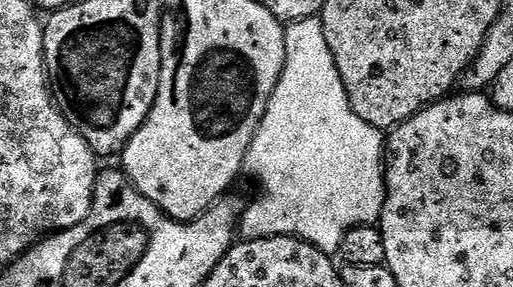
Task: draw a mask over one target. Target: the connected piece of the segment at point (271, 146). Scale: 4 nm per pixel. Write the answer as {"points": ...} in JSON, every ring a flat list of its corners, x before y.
{"points":[[310,16,309,18,305,18,304,20,293,20,290,21,286,25,285,28,285,66,283,67,283,73,281,74,281,78,277,82,277,86,273,90,273,94,269,98,269,102,267,103,267,109,265,110,265,114,261,118,261,122,259,123,259,128,255,132,255,137,253,138,253,142,249,146,249,150,247,151,247,157,245,158,245,162,243,163,243,167,245,169,246,175,251,175,253,179,259,183,259,188,263,193,259,196,259,201,256,204,251,204,248,208,245,208,245,211,242,213,238,231,241,233,243,240,253,240,256,238,269,238,270,236,295,236,299,240,304,240,305,242,309,242,313,246,317,246,321,249,322,252,328,254,338,253,339,248,343,245,343,239,345,238,345,234,349,234,349,230,353,230,357,226,361,226,362,224,369,224,372,226,378,225,379,216,383,213,383,199,385,198,385,194,387,193,387,188,383,185,383,149,385,147,385,136,382,131,378,128,374,128,373,126,369,126,369,122,365,122,365,118,357,118,357,114,355,111,351,109,349,106,349,94,345,94,345,86,341,82,341,74,337,70,337,62,333,62,333,54,329,50,329,42,325,42,325,30,323,29,323,21,319,16]]}

